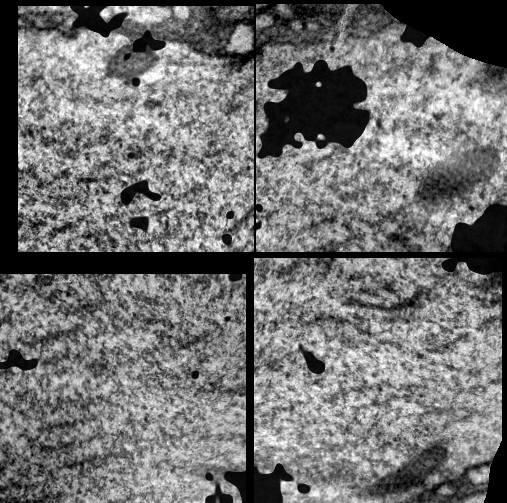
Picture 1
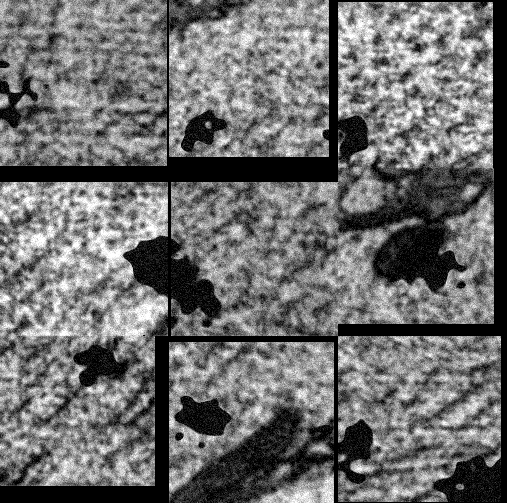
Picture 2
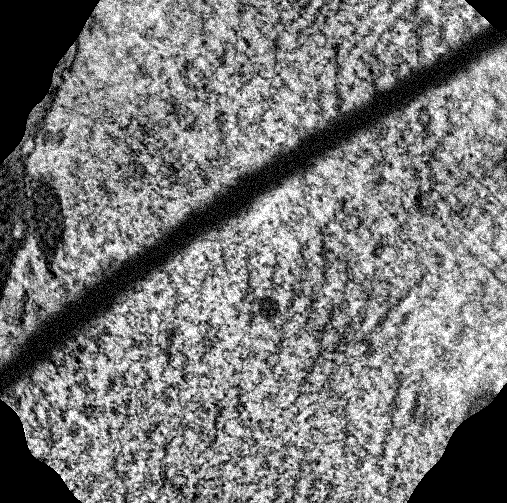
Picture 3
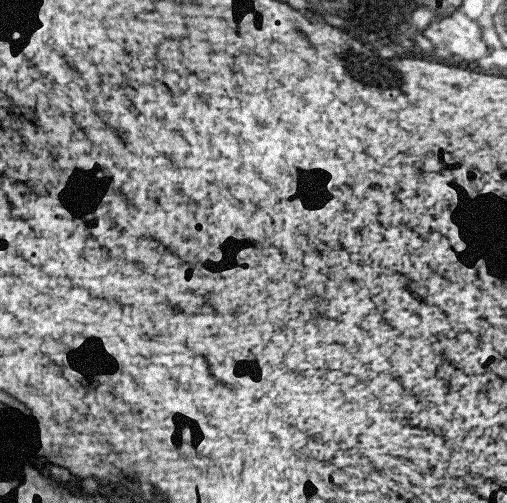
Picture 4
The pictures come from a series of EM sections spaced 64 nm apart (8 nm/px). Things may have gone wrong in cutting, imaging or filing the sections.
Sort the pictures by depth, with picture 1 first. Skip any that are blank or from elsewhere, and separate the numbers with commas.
1, 2, 4, 3

